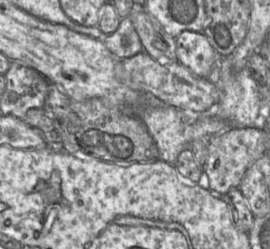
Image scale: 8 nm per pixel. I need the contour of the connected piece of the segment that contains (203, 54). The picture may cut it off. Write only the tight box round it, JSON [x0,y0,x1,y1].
[176,30,221,82]

